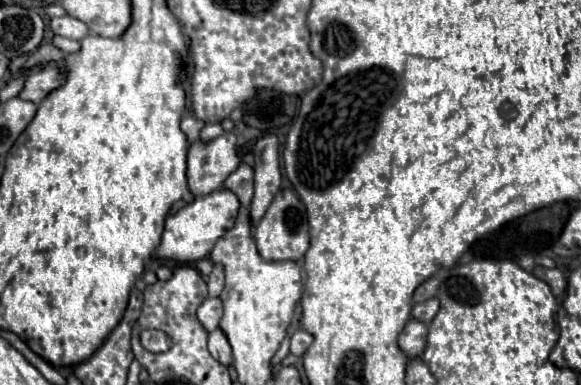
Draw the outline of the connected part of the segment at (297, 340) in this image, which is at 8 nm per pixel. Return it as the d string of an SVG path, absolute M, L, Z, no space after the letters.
M296 330L296 334L292 336L292 342L290 342L290 352L292 354L296 354L296 356L302 356L306 350L308 350L308 346L312 344L312 334L308 334L306 330Z

